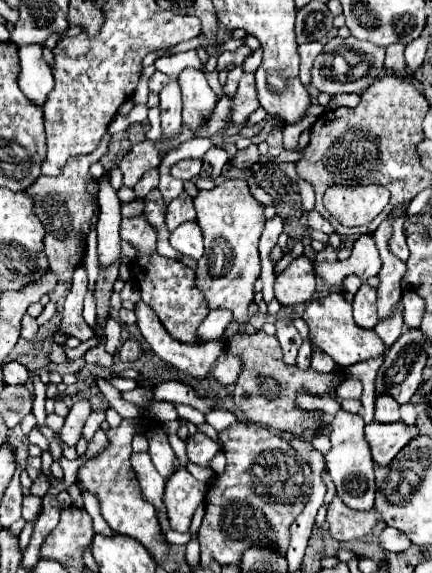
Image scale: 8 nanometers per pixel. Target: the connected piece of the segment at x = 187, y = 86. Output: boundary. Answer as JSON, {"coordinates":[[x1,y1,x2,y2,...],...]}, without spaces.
{"coordinates":[[191,67,179,75,179,85,183,95,183,125,191,133,197,133,199,123,213,113,213,105,217,105,219,97,209,87,205,75]]}

